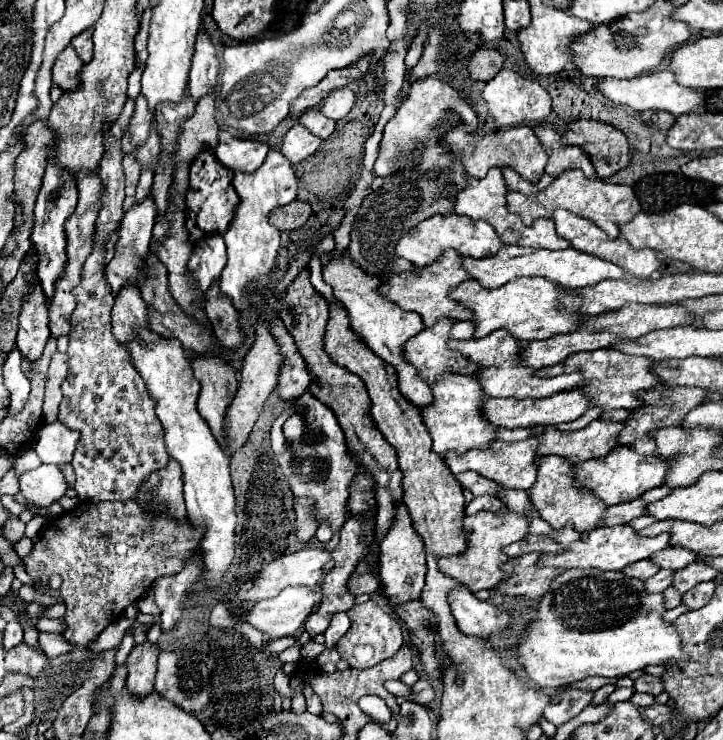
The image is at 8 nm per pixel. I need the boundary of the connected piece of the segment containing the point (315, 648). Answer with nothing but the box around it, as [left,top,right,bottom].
[301,642,325,660]

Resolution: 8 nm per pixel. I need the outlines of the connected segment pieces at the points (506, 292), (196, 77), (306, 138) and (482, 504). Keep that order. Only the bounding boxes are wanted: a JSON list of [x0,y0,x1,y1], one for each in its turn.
[[449,278,583,342],[189,28,219,100],[281,124,321,164],[465,496,505,514]]

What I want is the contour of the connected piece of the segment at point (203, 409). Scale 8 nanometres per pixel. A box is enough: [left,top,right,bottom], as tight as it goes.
[191,356,237,450]

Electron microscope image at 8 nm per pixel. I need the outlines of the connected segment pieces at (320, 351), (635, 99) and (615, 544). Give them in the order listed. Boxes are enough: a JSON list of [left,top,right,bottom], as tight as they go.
[[277,268,403,544],[599,70,705,116],[529,510,669,570]]

